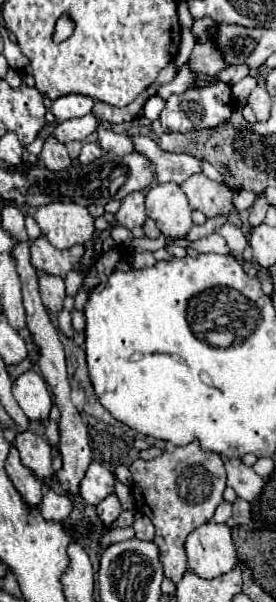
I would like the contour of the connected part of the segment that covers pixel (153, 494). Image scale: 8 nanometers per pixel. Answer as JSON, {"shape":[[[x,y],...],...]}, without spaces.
{"shape":[[[196,441],[174,451],[164,451],[160,457],[144,461],[136,459],[130,465],[132,495],[136,499],[136,511],[148,515],[156,527],[154,543],[160,547],[160,559],[164,575],[174,583],[188,569],[184,541],[202,523],[210,521],[216,507],[224,501],[222,491],[226,487],[224,461],[218,453],[206,453]]]}

